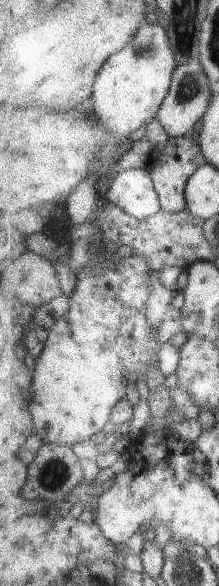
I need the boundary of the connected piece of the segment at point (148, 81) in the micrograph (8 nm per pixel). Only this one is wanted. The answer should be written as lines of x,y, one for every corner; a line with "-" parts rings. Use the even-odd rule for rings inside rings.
145,19
135,37
137,39
133,39
129,47
111,57
111,63
107,63
107,67
101,71
95,87
95,107
100,119
109,129
113,129
119,139
126,140
143,125
158,119
179,66
169,33
161,23
151,24

